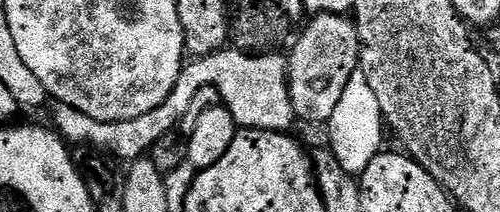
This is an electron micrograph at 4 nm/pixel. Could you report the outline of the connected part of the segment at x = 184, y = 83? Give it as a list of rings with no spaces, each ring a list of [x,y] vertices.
[[[222,48],[214,54],[186,61],[181,68],[179,80],[175,82],[175,88],[171,88],[171,96],[167,96],[167,100],[163,100],[159,108],[151,108],[151,112],[135,116],[135,120],[100,122],[67,104],[54,101],[51,126],[66,143],[100,150],[122,163],[132,164],[137,159],[146,157],[150,153],[149,149],[164,134],[173,134],[178,129],[180,121],[188,116],[188,108],[191,107],[195,92],[208,86],[214,86],[219,90],[222,103],[231,112],[238,127],[246,130],[285,132],[290,129],[289,125],[295,122],[289,95],[289,64],[286,55],[281,52],[245,54],[236,48]]]

